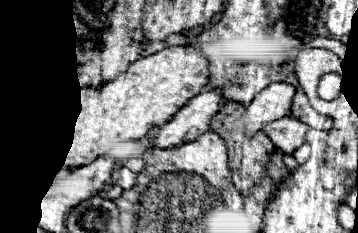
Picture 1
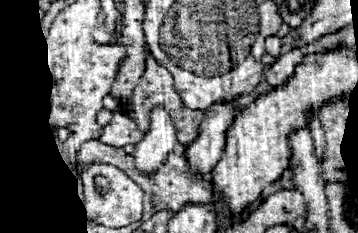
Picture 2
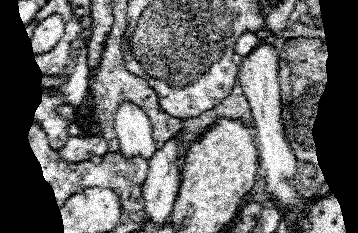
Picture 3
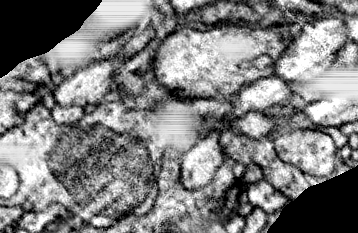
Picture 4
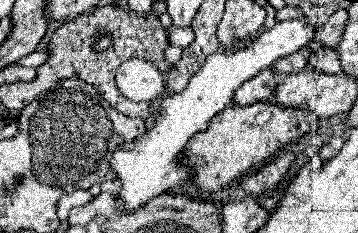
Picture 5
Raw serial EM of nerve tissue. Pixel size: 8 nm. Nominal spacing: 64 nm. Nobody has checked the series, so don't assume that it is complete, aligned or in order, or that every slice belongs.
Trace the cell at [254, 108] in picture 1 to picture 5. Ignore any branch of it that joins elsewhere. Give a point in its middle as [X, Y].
[139, 81]

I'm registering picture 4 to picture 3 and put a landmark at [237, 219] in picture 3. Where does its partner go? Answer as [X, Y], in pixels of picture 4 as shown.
[224, 19]

